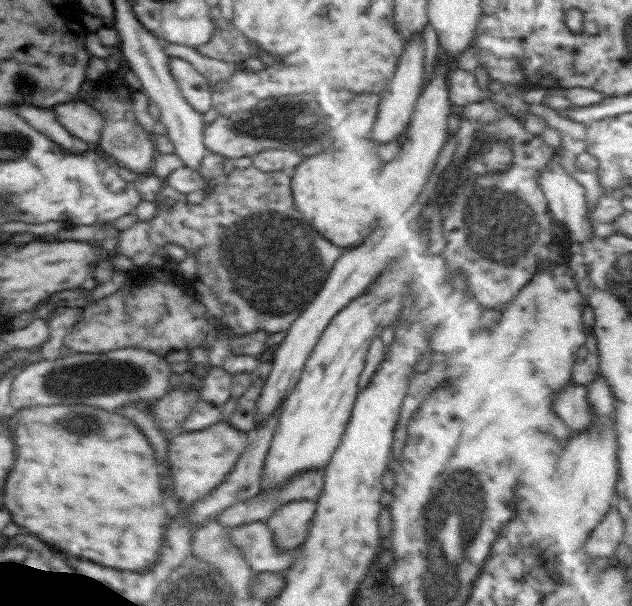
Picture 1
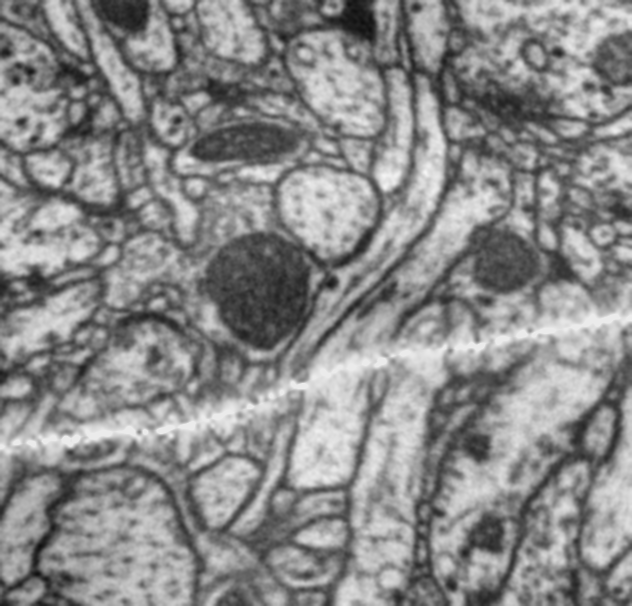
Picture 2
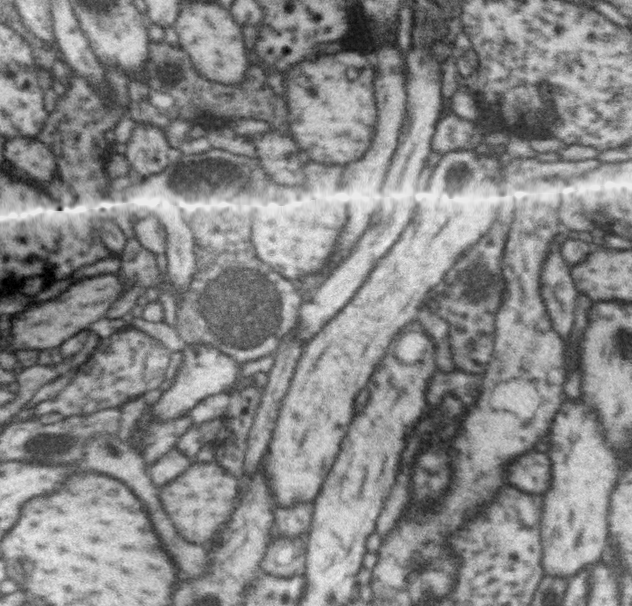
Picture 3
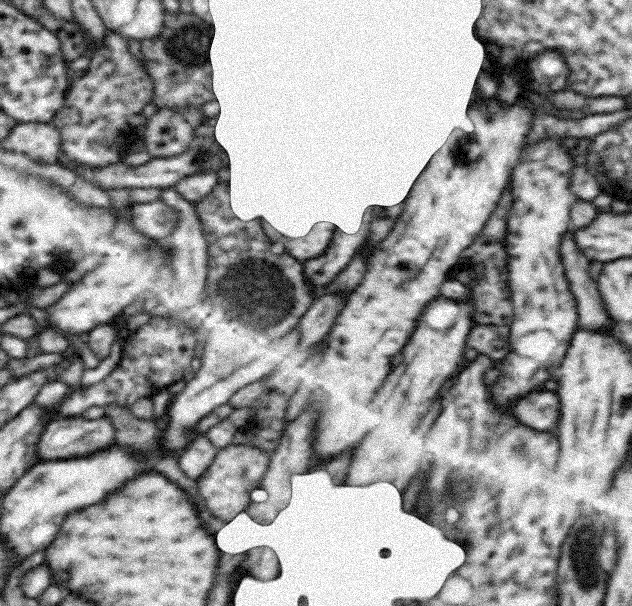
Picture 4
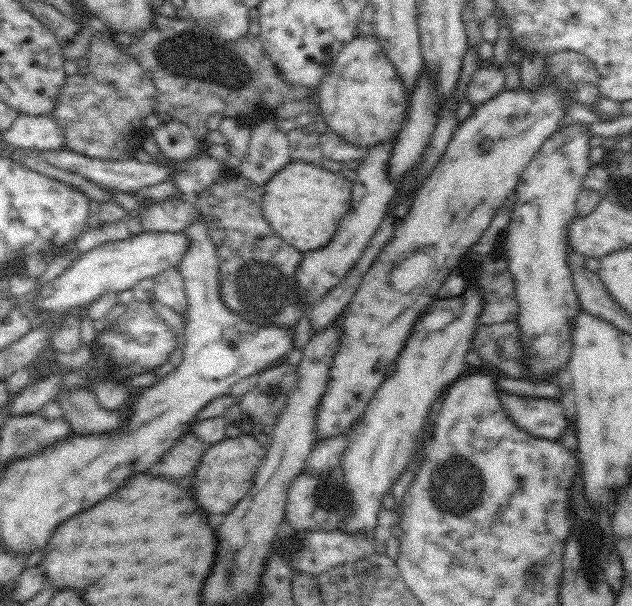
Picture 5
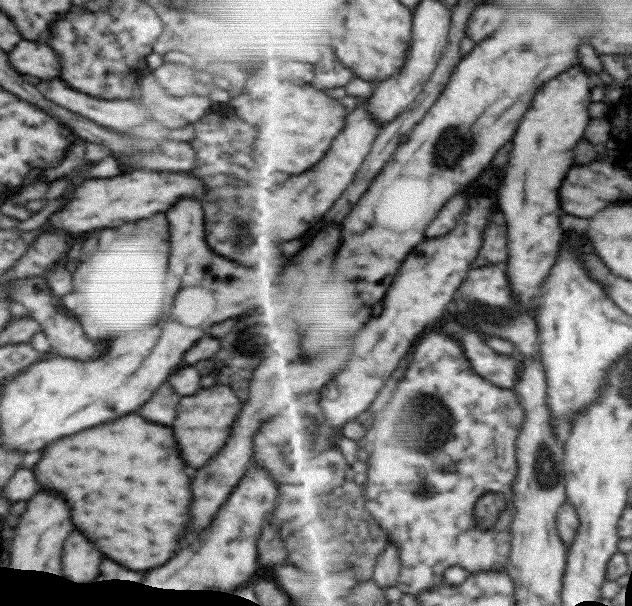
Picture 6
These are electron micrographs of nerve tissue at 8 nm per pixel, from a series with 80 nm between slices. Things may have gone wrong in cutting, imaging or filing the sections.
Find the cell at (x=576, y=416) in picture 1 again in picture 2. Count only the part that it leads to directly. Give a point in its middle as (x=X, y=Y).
(x=599, y=434)

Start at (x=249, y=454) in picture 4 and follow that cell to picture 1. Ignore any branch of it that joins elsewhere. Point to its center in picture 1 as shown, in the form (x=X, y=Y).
(x=201, y=460)

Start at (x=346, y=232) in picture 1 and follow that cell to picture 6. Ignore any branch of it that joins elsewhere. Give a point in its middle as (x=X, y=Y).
(x=291, y=125)

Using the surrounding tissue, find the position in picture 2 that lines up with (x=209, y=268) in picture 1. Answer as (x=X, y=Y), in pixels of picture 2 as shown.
(x=196, y=306)

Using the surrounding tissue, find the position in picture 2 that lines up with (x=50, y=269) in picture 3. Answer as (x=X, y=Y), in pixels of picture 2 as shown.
(x=36, y=266)

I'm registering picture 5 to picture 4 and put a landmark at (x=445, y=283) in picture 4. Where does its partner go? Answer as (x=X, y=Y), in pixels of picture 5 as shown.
(x=446, y=286)

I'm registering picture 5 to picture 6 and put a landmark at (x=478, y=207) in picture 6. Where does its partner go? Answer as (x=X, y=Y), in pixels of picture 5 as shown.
(x=484, y=262)

